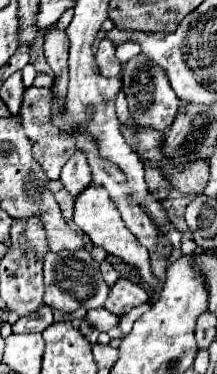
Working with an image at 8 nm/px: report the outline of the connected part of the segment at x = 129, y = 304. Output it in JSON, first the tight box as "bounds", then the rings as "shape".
{"bounds":[105,279,149,317],"shape":[[[119,279],[109,291],[105,309],[115,313],[117,317],[121,317],[121,315],[129,313],[133,307],[145,303],[147,299],[149,299],[149,295],[139,283],[133,283],[129,279]]]}

